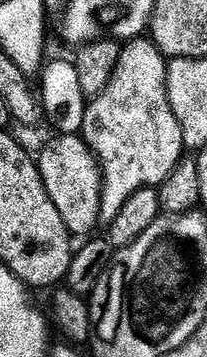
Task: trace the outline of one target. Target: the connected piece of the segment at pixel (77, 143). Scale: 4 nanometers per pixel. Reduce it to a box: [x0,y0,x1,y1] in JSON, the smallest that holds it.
[37,135,103,239]

